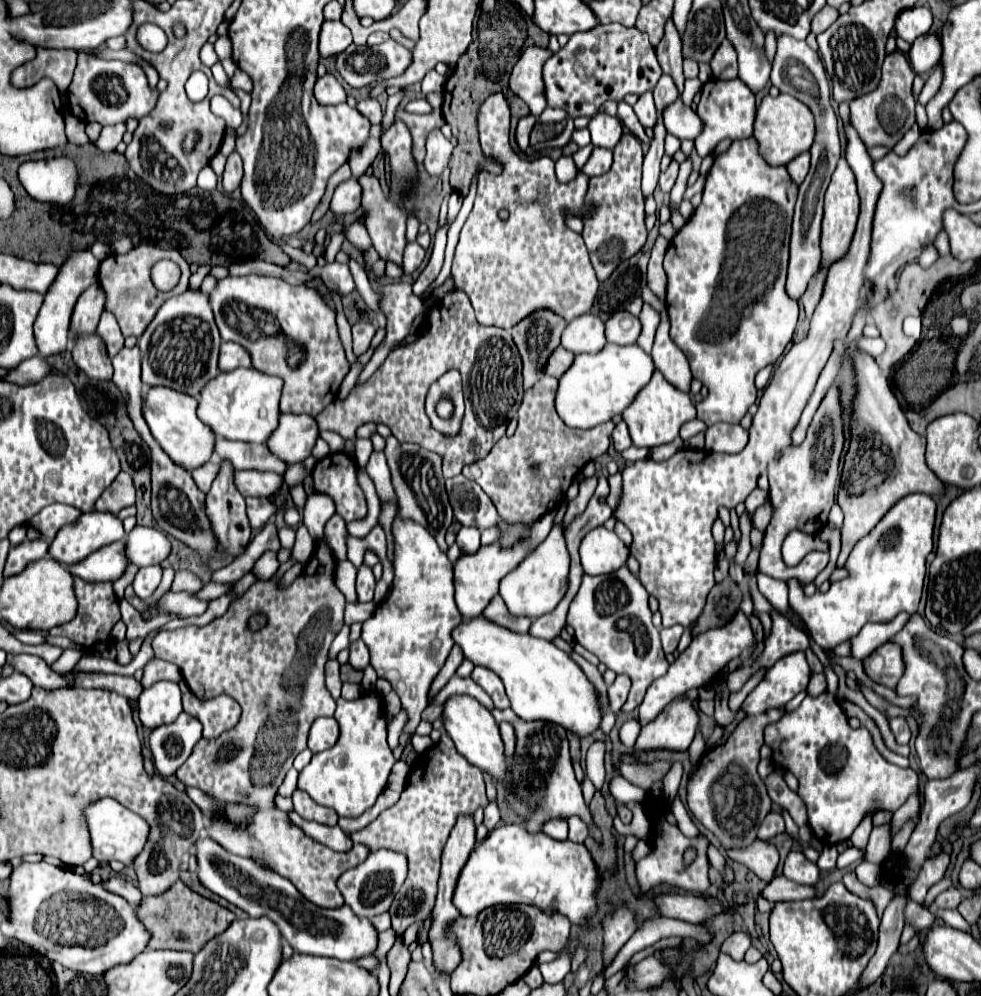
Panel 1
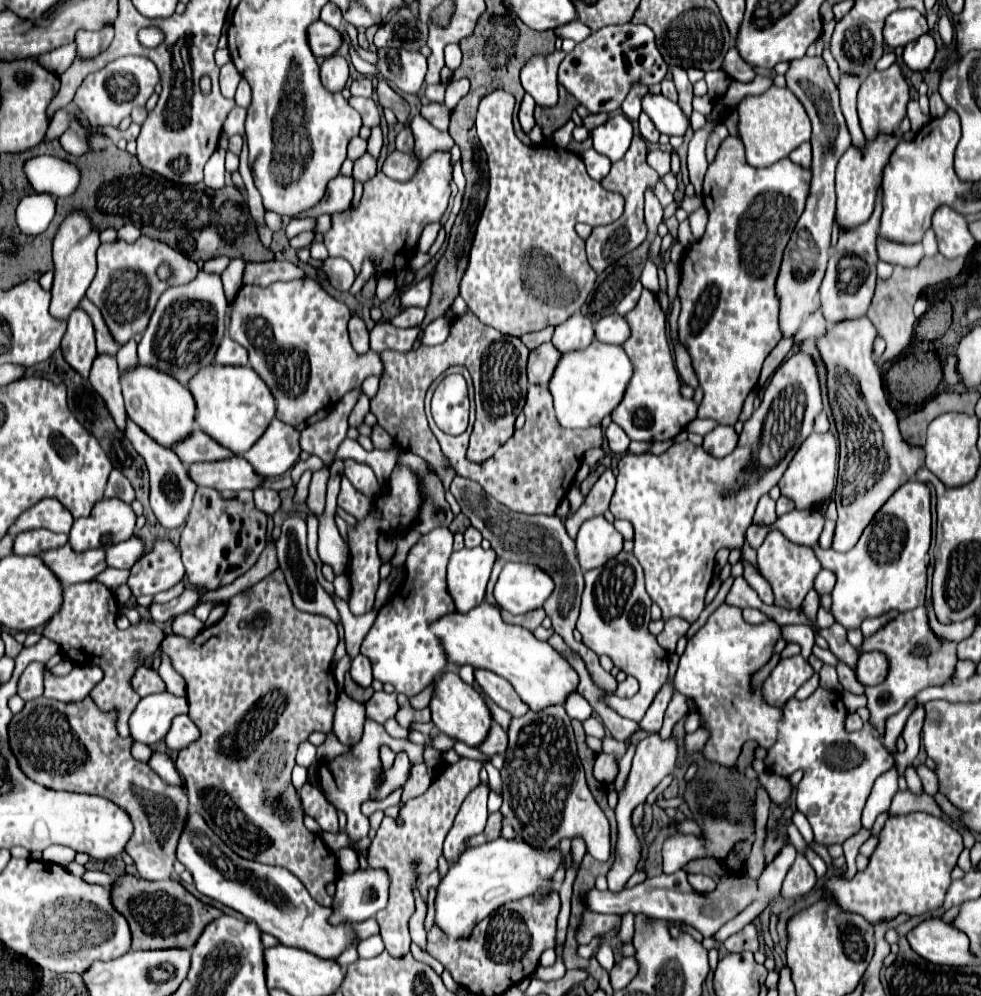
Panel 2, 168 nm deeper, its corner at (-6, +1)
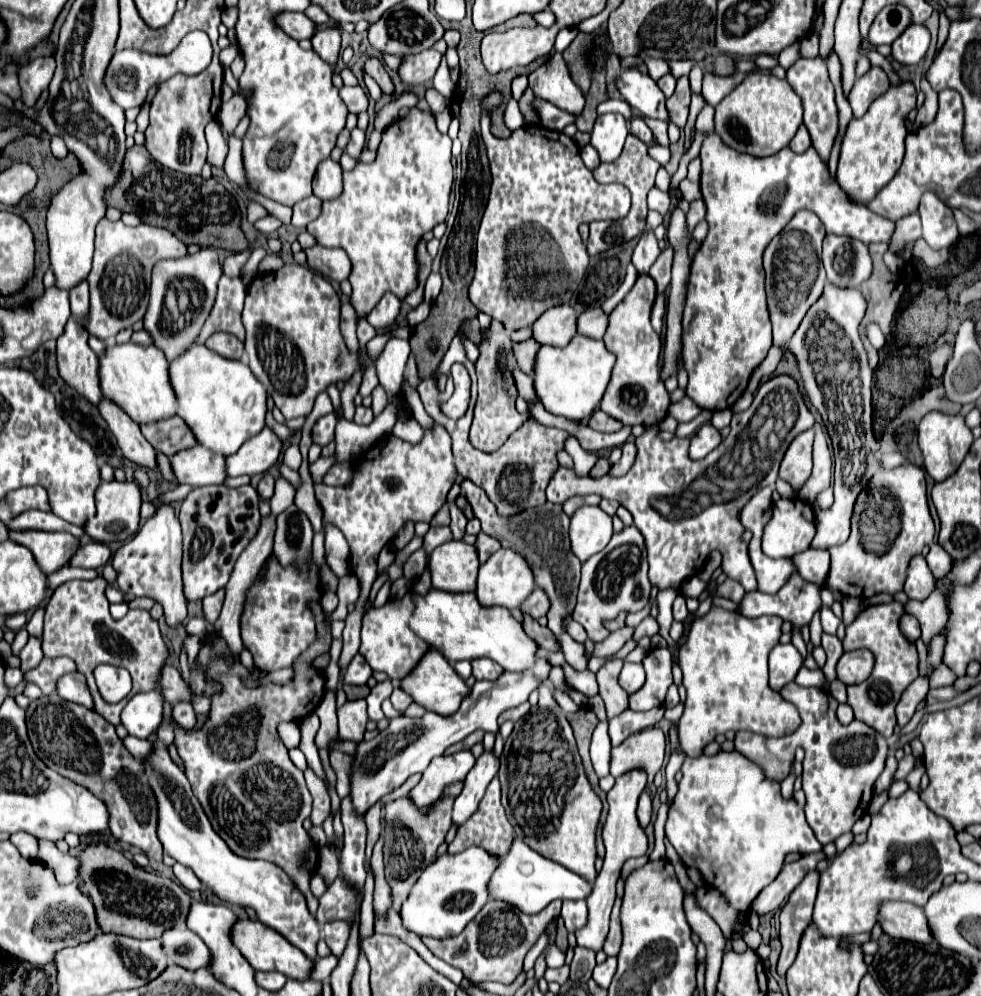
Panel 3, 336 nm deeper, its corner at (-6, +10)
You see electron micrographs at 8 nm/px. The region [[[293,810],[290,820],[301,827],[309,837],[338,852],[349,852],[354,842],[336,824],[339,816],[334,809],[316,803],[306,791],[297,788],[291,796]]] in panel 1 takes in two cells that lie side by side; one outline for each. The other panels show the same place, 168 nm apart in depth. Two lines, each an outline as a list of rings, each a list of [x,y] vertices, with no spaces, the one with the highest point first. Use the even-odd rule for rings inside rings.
[[[297,788],[291,798],[294,803],[293,810],[296,811],[302,819],[321,823],[328,827],[336,826],[339,816],[334,809],[316,803],[316,801],[306,793],[306,791]]]
[[[294,810],[289,813],[289,816],[290,820],[301,827],[309,837],[326,845],[326,847],[338,852],[349,852],[353,849],[354,842],[349,840],[349,836],[337,824],[334,827],[328,827],[321,823],[307,821],[307,819],[302,819]]]

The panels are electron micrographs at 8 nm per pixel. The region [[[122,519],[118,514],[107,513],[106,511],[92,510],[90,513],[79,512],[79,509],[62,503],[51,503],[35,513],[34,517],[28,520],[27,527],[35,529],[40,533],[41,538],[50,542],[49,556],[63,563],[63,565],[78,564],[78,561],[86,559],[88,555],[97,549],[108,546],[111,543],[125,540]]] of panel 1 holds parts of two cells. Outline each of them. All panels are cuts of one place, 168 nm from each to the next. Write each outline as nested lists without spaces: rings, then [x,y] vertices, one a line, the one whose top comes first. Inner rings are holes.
[[[51,503],[45,508],[35,513],[34,517],[28,520],[27,527],[35,529],[40,533],[41,538],[52,542],[57,532],[65,525],[74,523],[78,516],[81,515],[79,509],[62,503]]]
[[[98,510],[83,513],[78,516],[74,523],[65,525],[57,532],[57,535],[50,542],[49,556],[65,566],[78,564],[78,561],[86,559],[88,555],[94,553],[97,549],[125,540],[127,533],[124,532],[122,525],[122,519],[118,518],[118,514],[114,515],[113,513]]]

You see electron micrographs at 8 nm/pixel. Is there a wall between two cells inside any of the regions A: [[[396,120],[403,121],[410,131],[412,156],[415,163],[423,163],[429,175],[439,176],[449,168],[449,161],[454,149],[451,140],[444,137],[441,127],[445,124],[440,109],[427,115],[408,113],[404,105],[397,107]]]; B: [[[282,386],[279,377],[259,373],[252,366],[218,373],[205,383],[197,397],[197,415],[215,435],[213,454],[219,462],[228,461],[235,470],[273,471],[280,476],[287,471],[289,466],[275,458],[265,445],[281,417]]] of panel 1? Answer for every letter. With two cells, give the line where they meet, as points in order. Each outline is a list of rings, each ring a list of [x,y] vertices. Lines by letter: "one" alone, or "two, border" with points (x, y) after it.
A: two, border (439, 128), (435, 127), (426, 136), (424, 141), (426, 152), (423, 162)
B: two, border (215, 436), (218, 435), (235, 441), (264, 444)

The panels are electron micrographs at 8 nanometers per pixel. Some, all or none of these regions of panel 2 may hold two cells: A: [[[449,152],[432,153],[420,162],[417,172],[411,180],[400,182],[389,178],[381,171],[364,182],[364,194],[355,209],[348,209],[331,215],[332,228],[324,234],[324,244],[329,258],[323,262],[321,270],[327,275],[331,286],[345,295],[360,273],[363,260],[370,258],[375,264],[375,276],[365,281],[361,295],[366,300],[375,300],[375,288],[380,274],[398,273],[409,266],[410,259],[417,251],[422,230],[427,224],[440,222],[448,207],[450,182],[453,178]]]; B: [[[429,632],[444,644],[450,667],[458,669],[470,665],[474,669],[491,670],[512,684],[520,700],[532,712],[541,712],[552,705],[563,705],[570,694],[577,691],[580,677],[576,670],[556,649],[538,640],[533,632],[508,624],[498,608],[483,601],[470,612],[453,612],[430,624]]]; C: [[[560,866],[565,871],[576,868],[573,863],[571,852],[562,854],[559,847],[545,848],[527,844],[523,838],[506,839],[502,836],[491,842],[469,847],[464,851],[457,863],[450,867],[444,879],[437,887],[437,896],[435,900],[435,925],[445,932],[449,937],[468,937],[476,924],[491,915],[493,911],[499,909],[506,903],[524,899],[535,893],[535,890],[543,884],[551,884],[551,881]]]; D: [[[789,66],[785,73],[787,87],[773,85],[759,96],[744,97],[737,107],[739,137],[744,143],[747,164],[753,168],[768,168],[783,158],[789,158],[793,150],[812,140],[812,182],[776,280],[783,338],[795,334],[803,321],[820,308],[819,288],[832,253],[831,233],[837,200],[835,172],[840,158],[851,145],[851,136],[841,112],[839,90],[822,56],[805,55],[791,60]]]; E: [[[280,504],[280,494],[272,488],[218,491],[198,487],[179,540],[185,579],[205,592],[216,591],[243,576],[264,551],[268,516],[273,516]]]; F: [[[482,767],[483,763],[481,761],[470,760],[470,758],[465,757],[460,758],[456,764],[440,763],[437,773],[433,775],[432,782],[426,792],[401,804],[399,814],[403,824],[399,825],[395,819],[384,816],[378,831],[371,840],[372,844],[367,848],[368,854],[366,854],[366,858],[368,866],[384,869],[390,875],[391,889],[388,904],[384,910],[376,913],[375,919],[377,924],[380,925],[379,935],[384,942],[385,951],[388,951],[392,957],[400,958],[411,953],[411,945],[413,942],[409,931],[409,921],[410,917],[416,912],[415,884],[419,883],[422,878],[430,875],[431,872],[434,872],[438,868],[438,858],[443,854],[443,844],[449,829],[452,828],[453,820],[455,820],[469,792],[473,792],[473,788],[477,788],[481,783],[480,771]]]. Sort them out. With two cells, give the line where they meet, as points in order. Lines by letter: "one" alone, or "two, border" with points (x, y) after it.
A: two, border (329, 257), (343, 257), (357, 274)
B: one
C: one
D: two, border (787, 86), (789, 91), (802, 104), (809, 117), (811, 138)
E: two, border (253, 491), (254, 505), (268, 515)
F: one

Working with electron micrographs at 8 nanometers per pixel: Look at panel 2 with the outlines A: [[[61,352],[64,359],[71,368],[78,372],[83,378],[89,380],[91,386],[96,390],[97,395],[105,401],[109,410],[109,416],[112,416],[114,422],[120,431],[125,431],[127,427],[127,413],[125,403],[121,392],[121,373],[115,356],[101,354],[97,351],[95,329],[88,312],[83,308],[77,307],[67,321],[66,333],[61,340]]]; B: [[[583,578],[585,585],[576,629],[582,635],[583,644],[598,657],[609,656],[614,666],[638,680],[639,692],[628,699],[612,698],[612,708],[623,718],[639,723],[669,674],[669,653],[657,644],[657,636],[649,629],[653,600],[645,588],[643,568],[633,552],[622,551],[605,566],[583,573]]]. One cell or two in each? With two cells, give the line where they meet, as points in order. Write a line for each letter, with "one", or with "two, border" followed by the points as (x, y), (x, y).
A: two, border (99, 353), (92, 360), (88, 378)
B: one

